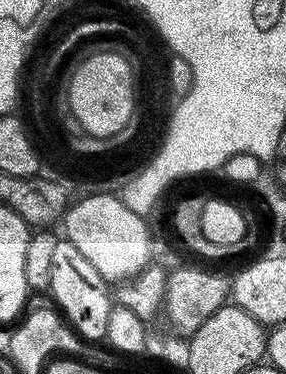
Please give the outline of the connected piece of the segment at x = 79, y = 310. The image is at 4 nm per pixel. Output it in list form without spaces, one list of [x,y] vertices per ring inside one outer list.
[[[58,240],[55,244],[47,290],[49,294],[53,293],[52,305],[84,342],[101,344],[106,341],[111,312],[115,305],[110,283],[99,276],[95,264],[91,264],[91,260],[87,260],[87,256],[83,256],[83,252],[79,252],[79,248],[75,248],[75,244],[68,240]]]

